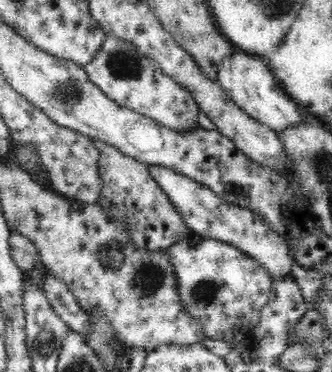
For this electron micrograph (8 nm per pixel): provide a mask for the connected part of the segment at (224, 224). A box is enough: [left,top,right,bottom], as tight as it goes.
[148,165,293,280]

